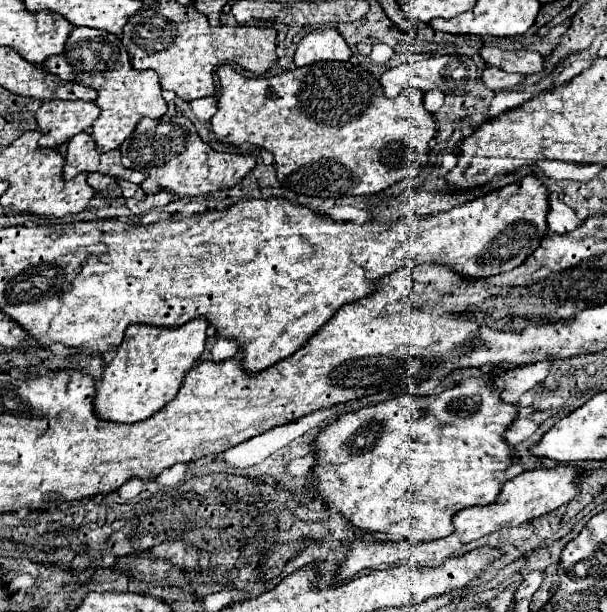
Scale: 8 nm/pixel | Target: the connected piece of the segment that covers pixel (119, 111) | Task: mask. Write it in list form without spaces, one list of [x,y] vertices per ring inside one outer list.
[[[73,28],[71,38],[61,54],[47,58],[43,64],[47,72],[57,74],[63,80],[79,82],[83,86],[91,86],[99,92],[97,106],[101,108],[101,116],[93,122],[93,140],[99,152],[115,150],[129,138],[139,124],[141,118],[161,118],[167,108],[163,100],[163,88],[159,86],[159,76],[153,70],[135,70],[129,64],[129,52],[123,46],[121,38],[97,30],[97,28]]]

